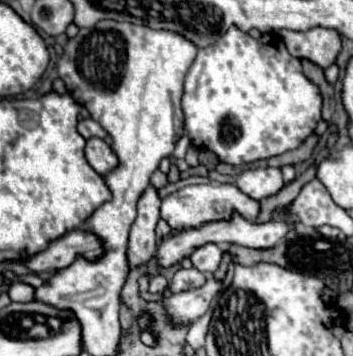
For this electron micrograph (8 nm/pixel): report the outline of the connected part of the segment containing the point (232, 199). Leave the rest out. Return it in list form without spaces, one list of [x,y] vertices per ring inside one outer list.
[[[204,184],[204,186],[186,186],[168,198],[162,200],[160,216],[170,224],[174,230],[182,228],[198,228],[198,224],[208,224],[210,220],[230,220],[230,212],[238,212],[240,216],[246,216],[246,220],[256,220],[260,214],[260,202],[250,200],[244,192],[238,192],[234,184]]]

